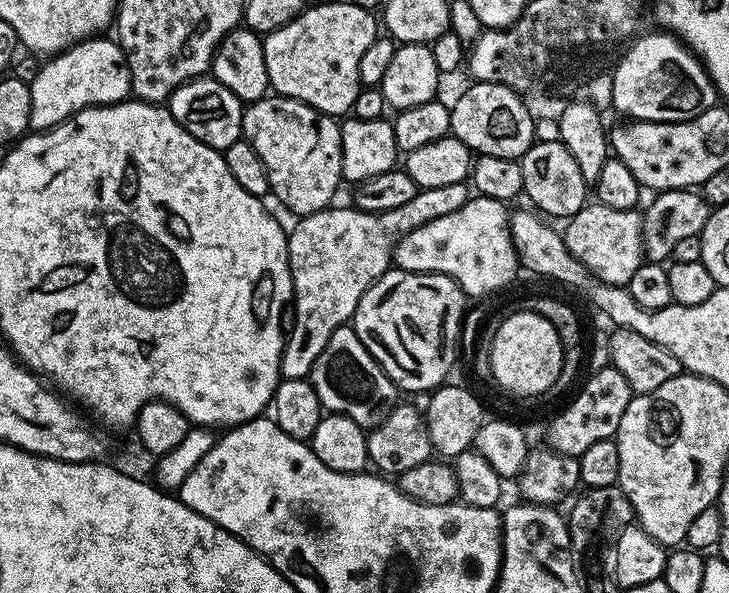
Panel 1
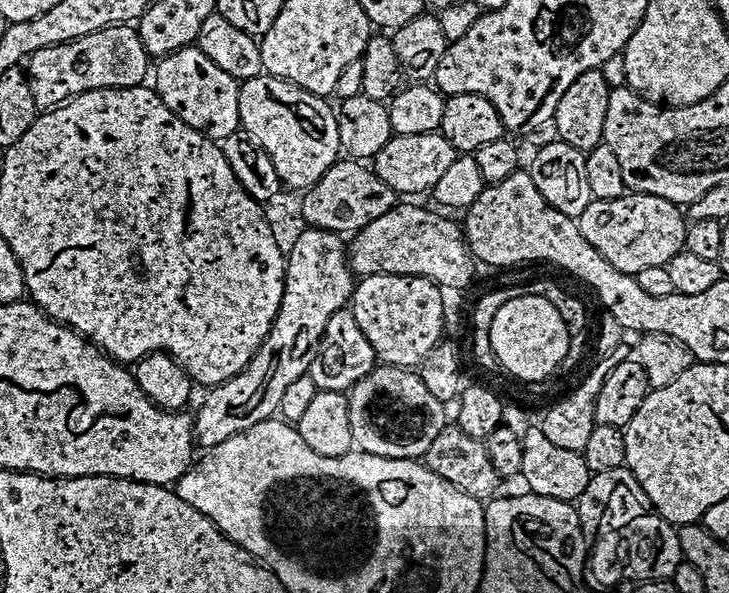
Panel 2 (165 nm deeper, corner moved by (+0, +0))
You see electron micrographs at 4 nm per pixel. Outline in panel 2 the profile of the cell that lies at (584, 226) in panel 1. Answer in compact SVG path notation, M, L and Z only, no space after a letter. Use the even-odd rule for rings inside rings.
M629 191L623 196L609 200L594 198L588 203L586 210L582 210L578 223L582 230L582 238L586 238L586 242L590 242L590 246L594 246L594 250L598 250L598 254L602 254L602 258L606 258L610 266L614 266L614 270L622 270L627 276L635 276L638 270L646 270L650 266L666 266L670 258L674 258L674 254L685 251L686 216L684 220L680 212L683 212L681 205L666 198Z

